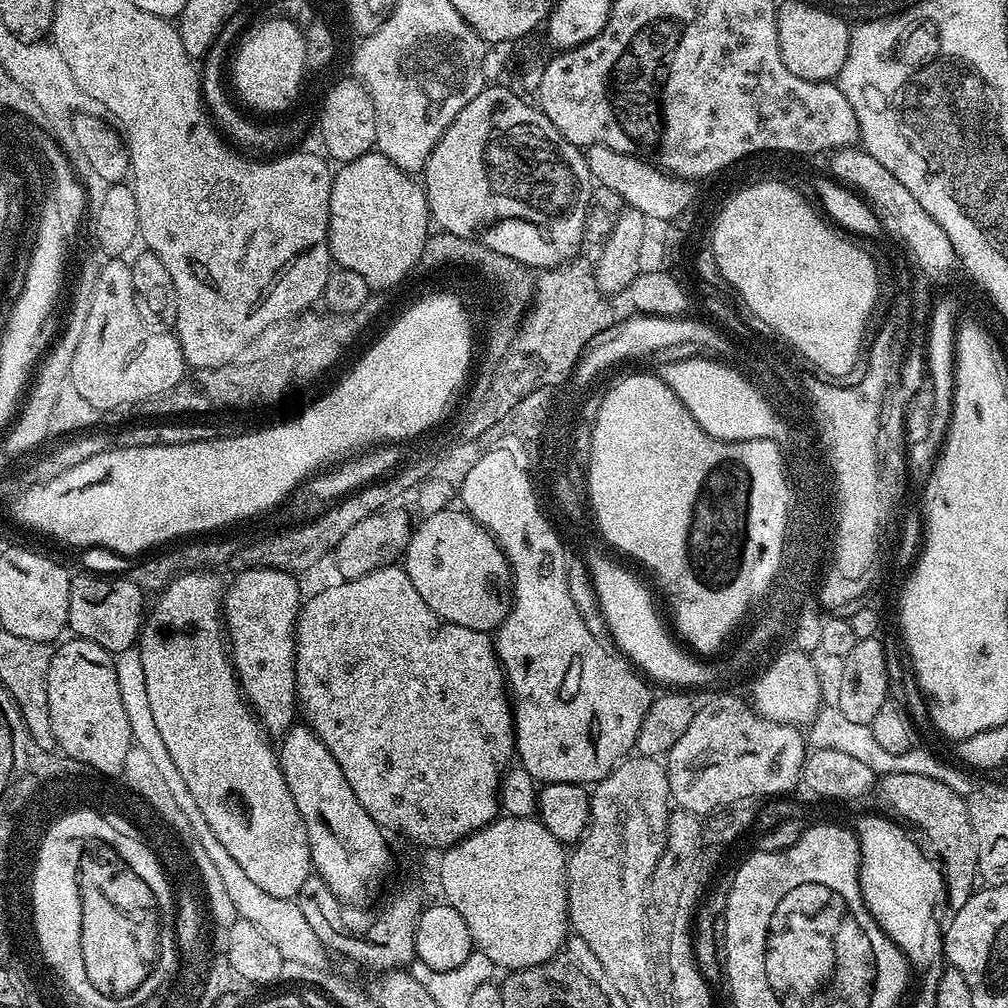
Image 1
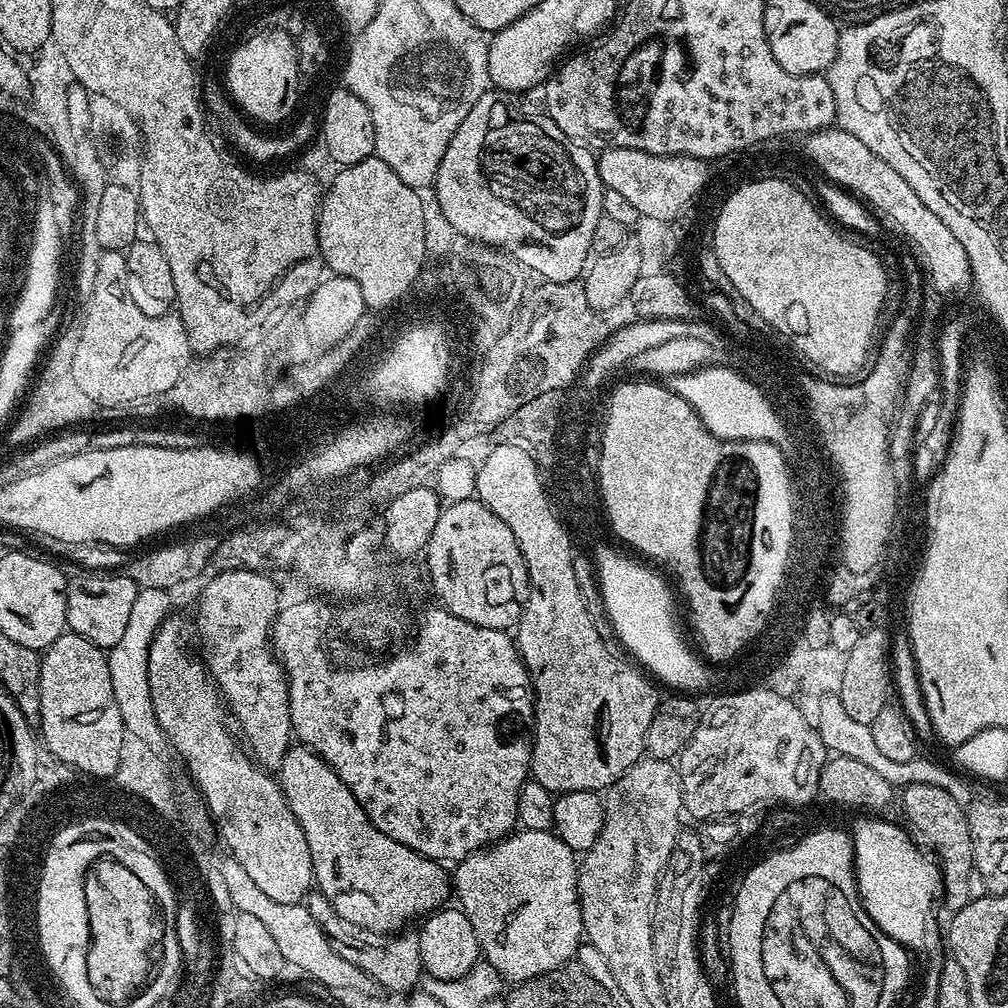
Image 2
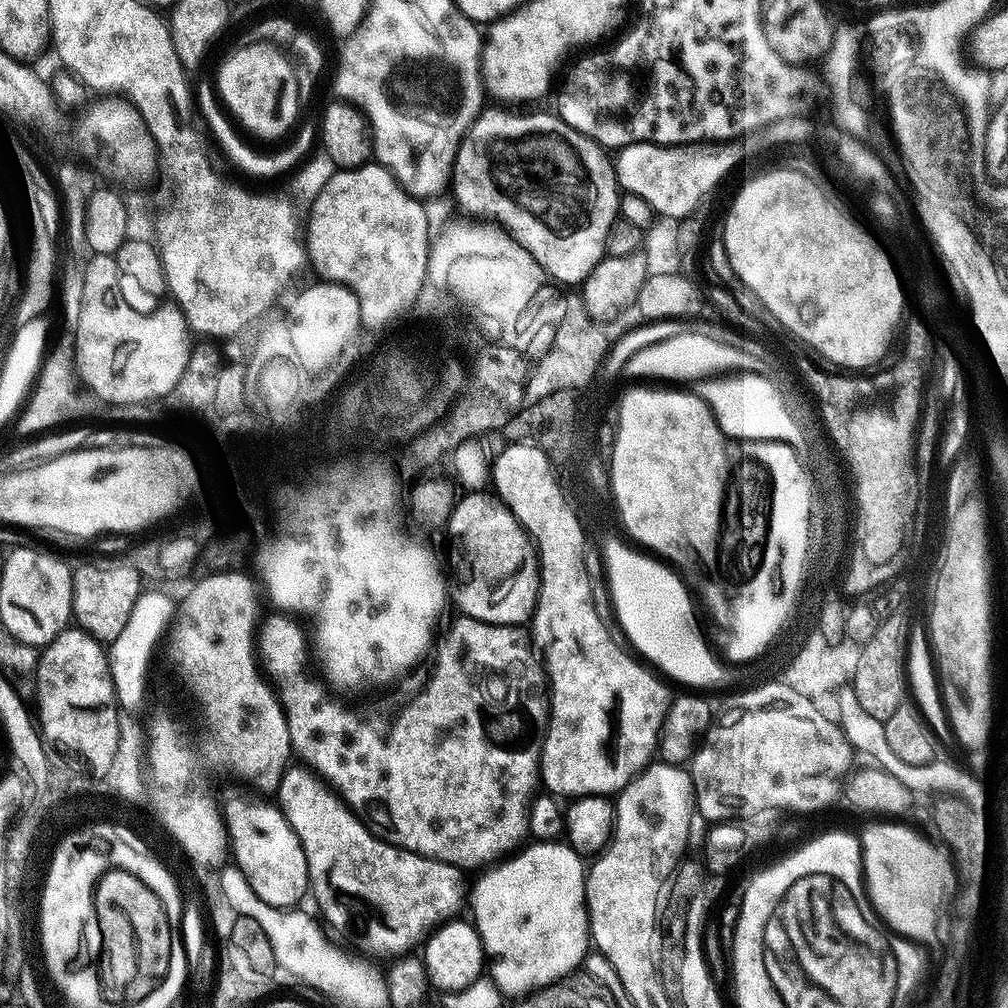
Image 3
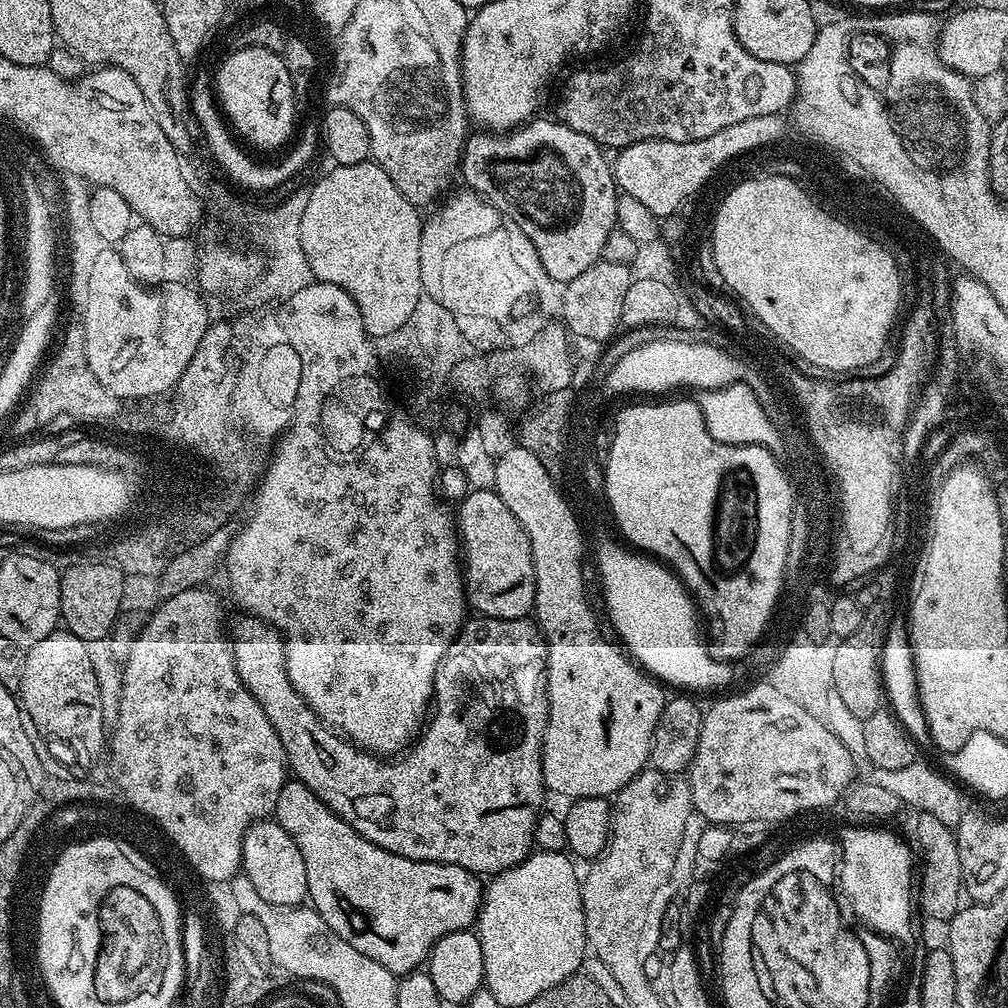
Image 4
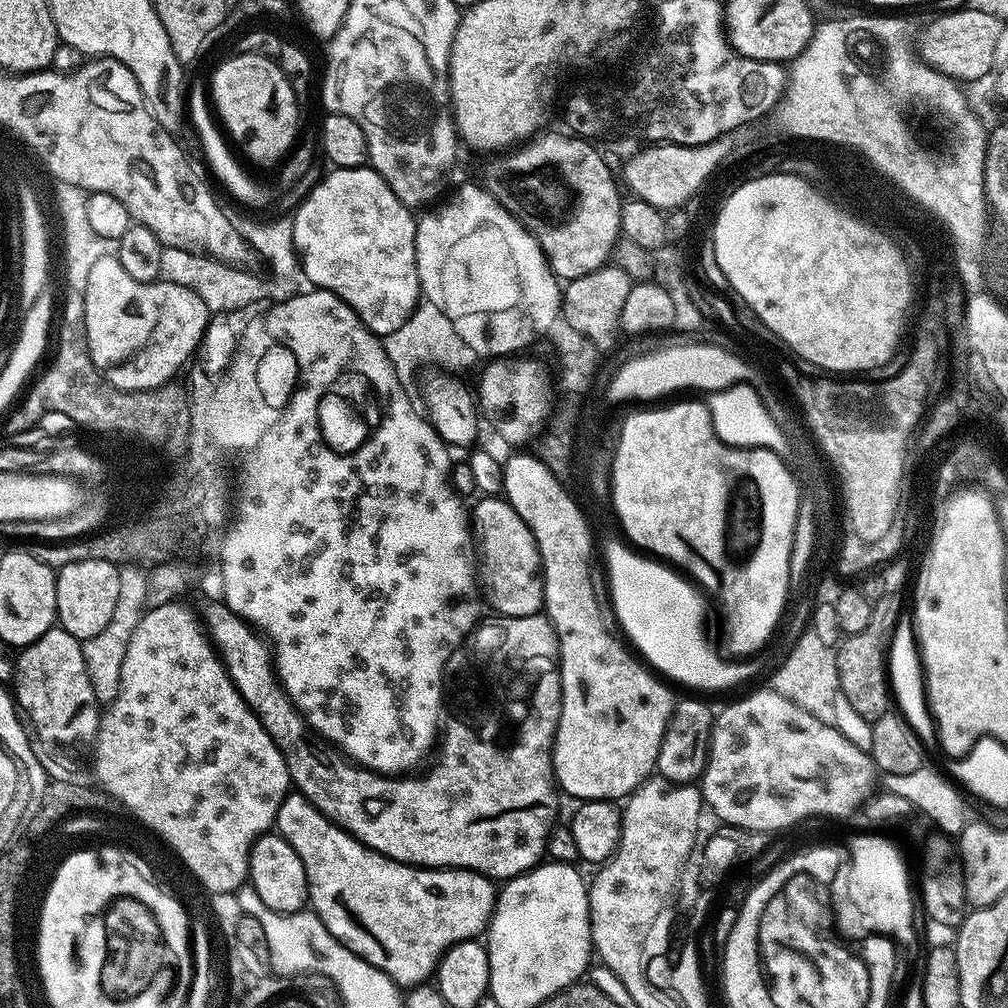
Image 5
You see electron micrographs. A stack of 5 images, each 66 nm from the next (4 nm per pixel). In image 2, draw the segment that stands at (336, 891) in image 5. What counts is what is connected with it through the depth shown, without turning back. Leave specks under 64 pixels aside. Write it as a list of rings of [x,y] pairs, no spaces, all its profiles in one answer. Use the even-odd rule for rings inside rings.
[[[299,742],[293,743],[278,766],[279,772],[278,783],[282,794],[298,826],[302,826],[302,834],[306,834],[306,846],[310,846],[315,887],[318,892],[320,888],[329,906],[342,919],[368,932],[399,934],[411,925],[408,923],[415,916],[427,917],[449,903],[450,876],[444,873],[445,865],[419,856],[410,850],[410,846],[402,846],[402,842],[394,842],[394,838],[382,834],[382,830],[372,825],[354,794],[317,752],[311,752]]]

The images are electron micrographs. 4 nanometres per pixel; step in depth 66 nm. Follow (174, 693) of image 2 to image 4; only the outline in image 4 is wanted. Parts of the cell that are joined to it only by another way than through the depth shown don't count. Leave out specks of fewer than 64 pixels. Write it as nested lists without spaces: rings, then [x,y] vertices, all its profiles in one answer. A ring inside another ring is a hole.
[[[275,819],[253,824],[244,835],[242,872],[250,878],[254,890],[258,890],[258,894],[274,906],[294,908],[308,900],[306,862],[302,862],[302,854],[298,854],[294,838],[290,838],[290,834],[286,834],[286,830],[282,830]]]

